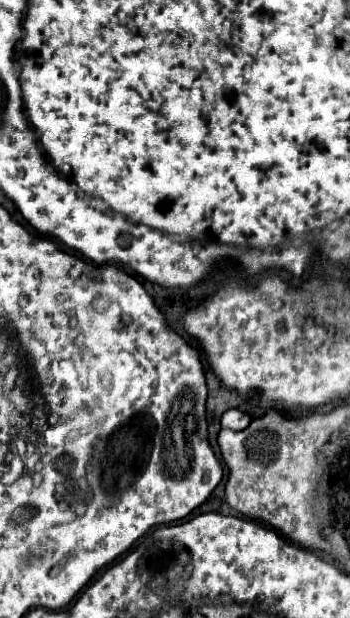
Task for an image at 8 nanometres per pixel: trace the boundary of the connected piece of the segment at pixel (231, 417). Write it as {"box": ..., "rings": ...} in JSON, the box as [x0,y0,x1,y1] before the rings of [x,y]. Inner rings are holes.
{"box":[221,409,251,431],"rings":[[[229,409],[221,417],[221,427],[231,429],[231,431],[243,431],[251,423],[251,417],[243,413],[241,409]]]}

